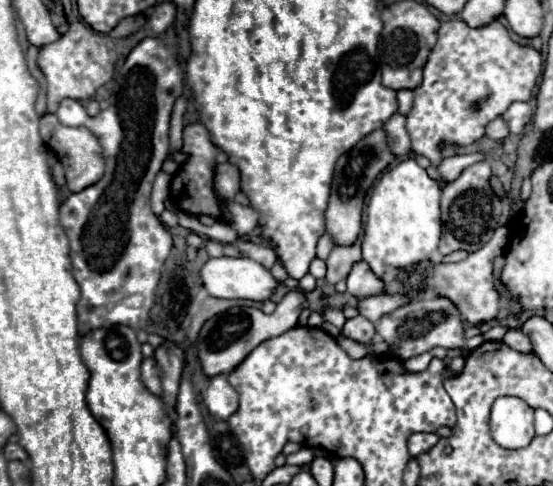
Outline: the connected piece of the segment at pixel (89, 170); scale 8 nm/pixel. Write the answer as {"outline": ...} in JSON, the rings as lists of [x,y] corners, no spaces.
{"outline":[[[46,113],[44,117],[40,117],[40,135],[42,135],[44,143],[48,147],[52,147],[52,151],[56,153],[56,157],[64,165],[66,183],[72,193],[78,193],[80,189],[92,185],[92,181],[98,181],[100,173],[104,173],[104,157],[102,157],[100,143],[96,141],[96,137],[88,129],[66,127],[52,113]]]}

